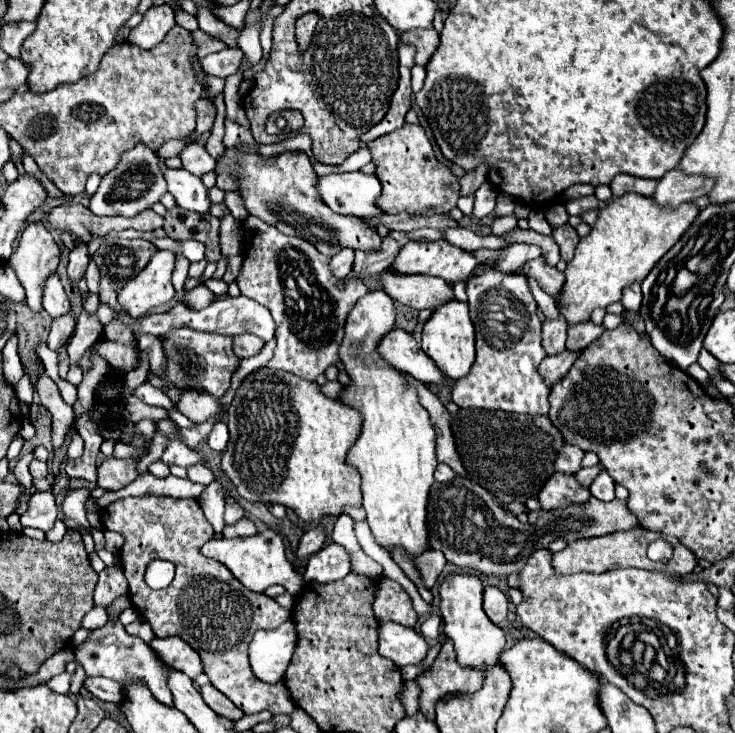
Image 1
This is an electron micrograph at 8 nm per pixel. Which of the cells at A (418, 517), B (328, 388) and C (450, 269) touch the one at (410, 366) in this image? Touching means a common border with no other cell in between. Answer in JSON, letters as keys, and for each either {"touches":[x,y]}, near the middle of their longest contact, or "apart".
{"A":{"touches":[381,357]},"B":"apart","C":"apart"}

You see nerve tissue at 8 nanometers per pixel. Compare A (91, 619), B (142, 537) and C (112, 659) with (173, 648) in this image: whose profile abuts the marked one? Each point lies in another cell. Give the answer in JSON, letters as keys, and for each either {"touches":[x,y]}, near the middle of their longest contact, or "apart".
{"A":"apart","B":{"touches":[186,643]},"C":{"touches":[157,655]}}

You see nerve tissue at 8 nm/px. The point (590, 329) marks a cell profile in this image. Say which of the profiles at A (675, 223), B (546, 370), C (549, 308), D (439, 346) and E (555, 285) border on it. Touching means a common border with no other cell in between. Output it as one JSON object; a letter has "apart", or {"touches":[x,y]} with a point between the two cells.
{"A":{"touches":[579,324]},"B":{"touches":[571,351]},"C":"apart","D":"apart","E":"apart"}

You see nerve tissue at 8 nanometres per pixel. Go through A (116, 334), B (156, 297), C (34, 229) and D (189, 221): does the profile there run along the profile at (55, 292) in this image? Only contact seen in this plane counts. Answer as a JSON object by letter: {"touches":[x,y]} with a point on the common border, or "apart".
{"A":"apart","B":"apart","C":{"touches":[43,289]},"D":"apart"}

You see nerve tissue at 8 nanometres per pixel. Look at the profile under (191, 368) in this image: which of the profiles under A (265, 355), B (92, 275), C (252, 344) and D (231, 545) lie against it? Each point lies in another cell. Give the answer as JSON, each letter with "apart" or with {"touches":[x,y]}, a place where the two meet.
{"A":{"touches":[231,379]},"B":"apart","C":{"touches":[234,350]},"D":"apart"}

